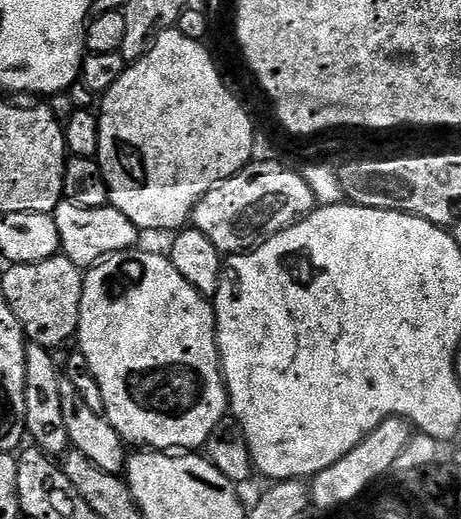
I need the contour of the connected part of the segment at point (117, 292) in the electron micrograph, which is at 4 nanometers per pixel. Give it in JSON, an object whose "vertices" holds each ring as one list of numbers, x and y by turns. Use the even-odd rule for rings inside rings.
{"vertices":[[126,250,120,254,114,254,96,266,90,267,83,276,83,291,81,292,81,316,79,317,79,333,77,343,95,382,99,385,99,394,103,397,102,413,107,423,123,437,124,443,136,442,136,447,152,448,157,452,195,452,206,447,209,440,209,432,217,428,217,424,228,417,229,399,227,396,227,384,223,381,223,367,219,360,219,343,215,341,215,307,208,299,202,298,173,268,170,257,166,253,154,254,151,250]]}

